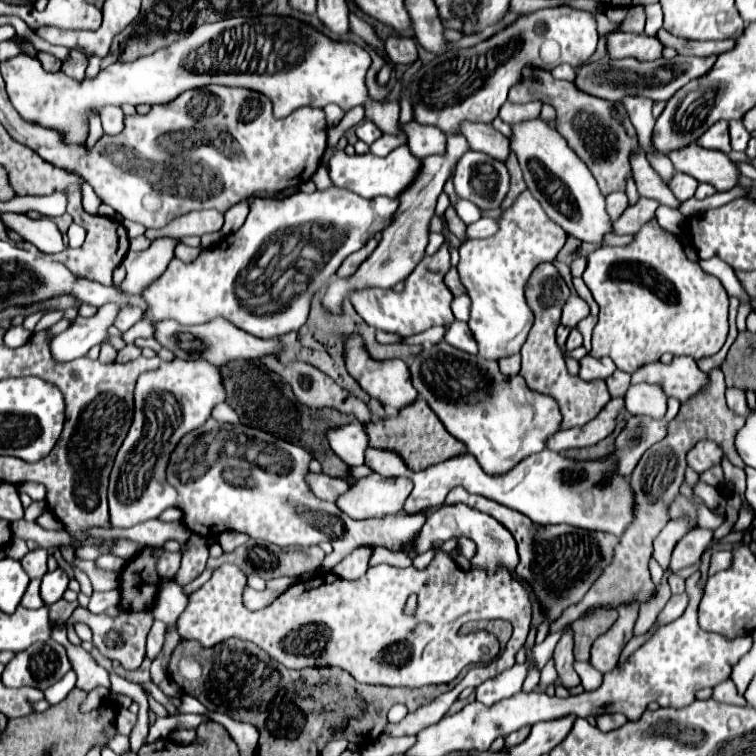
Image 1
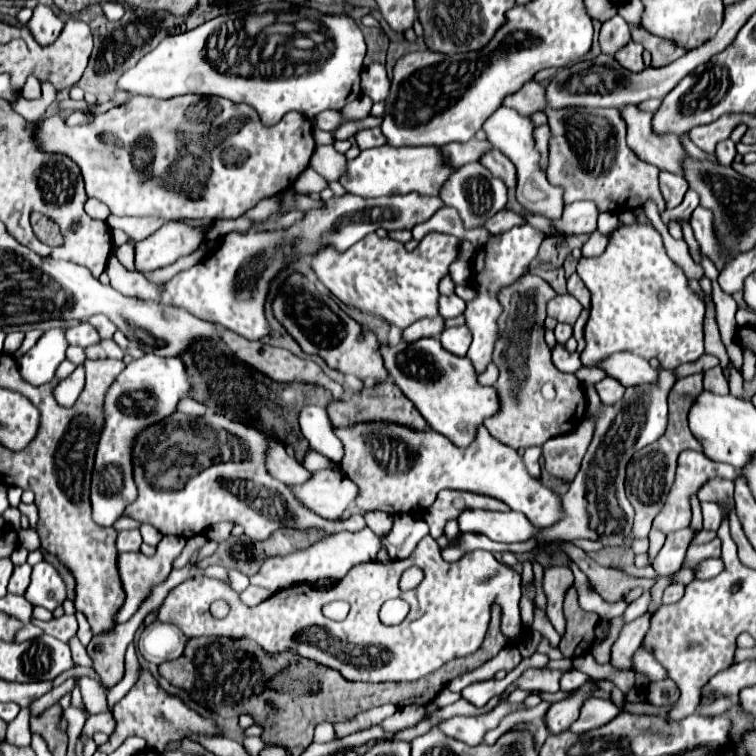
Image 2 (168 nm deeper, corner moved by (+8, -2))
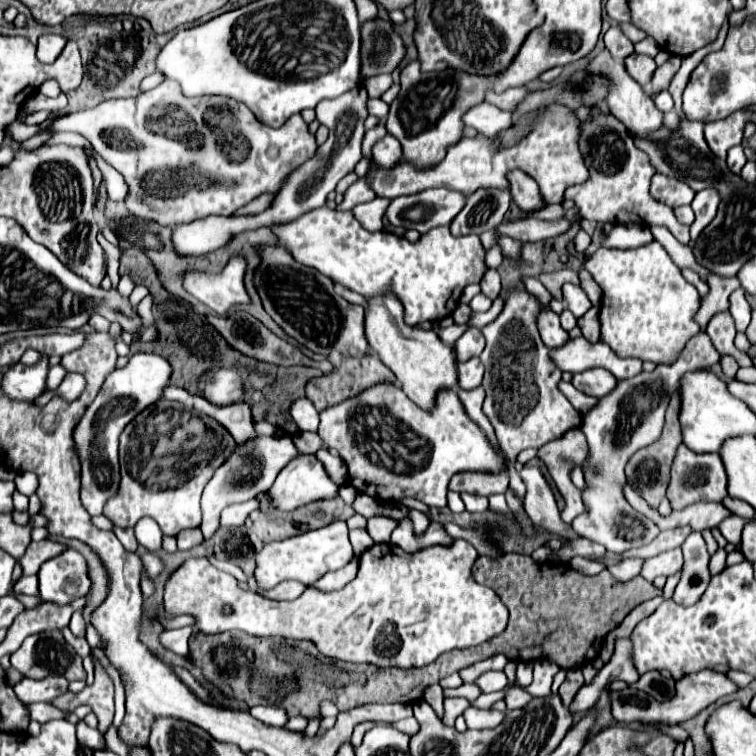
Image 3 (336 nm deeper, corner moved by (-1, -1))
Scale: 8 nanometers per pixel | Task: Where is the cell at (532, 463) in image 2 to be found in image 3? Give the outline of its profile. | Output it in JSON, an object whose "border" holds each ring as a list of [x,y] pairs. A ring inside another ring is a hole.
{"border":[[[523,466],[521,478],[527,486],[525,496],[525,512],[533,520],[535,526],[545,526],[551,534],[557,534],[565,540],[577,540],[575,530],[569,524],[563,524],[559,518],[559,508],[553,496],[553,490],[539,470],[539,466]]]}

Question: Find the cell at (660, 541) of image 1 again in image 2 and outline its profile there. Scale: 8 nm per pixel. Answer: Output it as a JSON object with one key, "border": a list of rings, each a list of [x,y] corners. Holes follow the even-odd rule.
{"border":[[[682,451],[680,457],[678,457],[678,469],[676,469],[676,479],[674,479],[674,485],[668,493],[668,499],[662,507],[662,511],[656,515],[654,519],[654,527],[664,531],[664,533],[670,533],[670,531],[678,531],[682,527],[688,527],[690,525],[690,519],[692,519],[692,509],[690,509],[690,497],[698,493],[698,489],[708,483],[710,479],[714,477],[720,477],[720,479],[728,479],[728,481],[734,481],[738,477],[738,471],[732,467],[732,465],[726,465],[726,463],[718,463],[718,461],[712,461],[708,459],[706,455],[698,453],[698,451]]]}

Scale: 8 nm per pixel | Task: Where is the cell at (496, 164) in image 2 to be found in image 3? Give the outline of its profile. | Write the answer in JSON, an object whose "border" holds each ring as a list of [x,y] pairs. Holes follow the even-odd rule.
{"border":[[[513,170],[511,174],[507,174],[509,180],[509,188],[511,188],[511,196],[513,202],[523,210],[523,212],[535,212],[541,208],[541,194],[539,194],[539,186],[537,182],[527,176],[527,172],[523,170]]]}

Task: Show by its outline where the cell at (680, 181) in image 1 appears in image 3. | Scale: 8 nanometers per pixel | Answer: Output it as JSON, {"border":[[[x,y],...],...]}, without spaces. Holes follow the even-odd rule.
{"border":[[[655,174],[653,176],[653,182],[651,182],[651,194],[667,204],[667,206],[685,206],[685,204],[691,204],[695,192],[685,184],[685,182],[679,182],[671,176],[665,176],[665,174]]]}

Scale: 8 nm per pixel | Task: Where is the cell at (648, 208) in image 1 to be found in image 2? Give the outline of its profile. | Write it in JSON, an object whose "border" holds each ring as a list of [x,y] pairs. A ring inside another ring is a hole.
{"border":[[[594,231],[590,235],[590,239],[582,247],[582,257],[596,257],[596,255],[600,255],[606,249],[606,243],[608,243],[608,237],[598,235],[598,231]]]}

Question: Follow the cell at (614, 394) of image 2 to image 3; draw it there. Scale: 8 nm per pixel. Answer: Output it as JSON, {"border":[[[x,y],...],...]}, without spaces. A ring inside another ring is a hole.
{"border":[[[593,368],[593,370],[585,370],[581,374],[575,374],[573,386],[583,390],[585,394],[591,394],[595,398],[603,398],[611,390],[615,390],[617,378],[613,374],[607,374],[607,370],[603,370],[603,368]]]}

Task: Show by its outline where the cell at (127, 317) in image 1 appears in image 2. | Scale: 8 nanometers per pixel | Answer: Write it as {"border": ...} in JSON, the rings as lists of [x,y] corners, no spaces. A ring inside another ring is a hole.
{"border":[[[94,315],[94,317],[88,319],[88,323],[90,323],[92,327],[96,327],[96,331],[98,331],[98,335],[100,335],[102,339],[110,339],[112,333],[116,331],[116,327],[114,327],[104,315]]]}

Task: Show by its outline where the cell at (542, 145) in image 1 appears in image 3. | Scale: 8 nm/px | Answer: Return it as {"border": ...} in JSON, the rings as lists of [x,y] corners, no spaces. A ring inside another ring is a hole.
{"border":[[[483,102],[475,108],[471,108],[465,116],[463,122],[471,128],[477,128],[485,138],[495,138],[501,134],[501,130],[507,130],[513,126],[511,112],[501,110],[489,102]]]}

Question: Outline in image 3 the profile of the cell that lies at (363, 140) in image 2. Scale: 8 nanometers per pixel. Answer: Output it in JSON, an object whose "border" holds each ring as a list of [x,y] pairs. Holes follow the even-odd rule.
{"border":[[[385,134],[373,144],[373,160],[381,166],[395,166],[401,160],[401,144],[395,136]]]}

